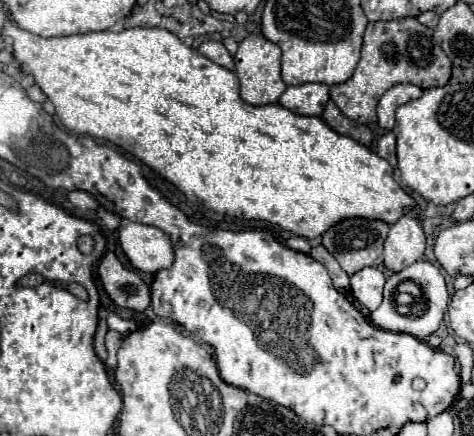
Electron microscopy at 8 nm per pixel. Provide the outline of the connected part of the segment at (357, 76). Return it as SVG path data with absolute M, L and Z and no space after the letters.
M412 17L392 21L370 21L364 33L362 57L354 69L354 75L338 85L330 87L332 101L340 111L356 123L370 125L376 121L376 105L380 97L398 83L412 83L422 89L444 87L450 79L452 61L432 39L432 29L424 27Z

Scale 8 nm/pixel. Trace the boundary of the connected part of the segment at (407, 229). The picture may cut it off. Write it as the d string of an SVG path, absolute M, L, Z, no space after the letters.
M408 215L390 225L390 233L384 243L384 265L390 271L400 271L416 263L426 249L426 237L420 223Z

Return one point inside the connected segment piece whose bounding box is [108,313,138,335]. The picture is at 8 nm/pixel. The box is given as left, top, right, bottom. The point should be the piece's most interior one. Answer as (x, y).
(117, 323)

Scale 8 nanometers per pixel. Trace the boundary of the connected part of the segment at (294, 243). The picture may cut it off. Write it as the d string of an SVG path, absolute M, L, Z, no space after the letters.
M299 236L290 237L286 241L286 245L295 251L299 251L306 254L309 254L311 250L309 240L304 237Z

